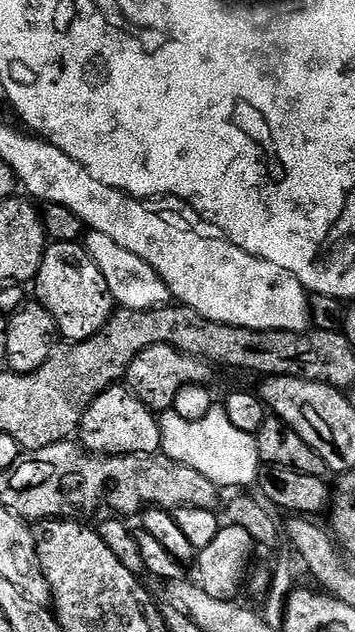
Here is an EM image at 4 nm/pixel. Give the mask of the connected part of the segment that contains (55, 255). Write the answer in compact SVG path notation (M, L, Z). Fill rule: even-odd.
M51 242L46 248L38 276L32 280L37 302L41 303L56 321L63 340L79 343L92 337L110 320L116 310L104 273L96 269L96 261L88 257L85 246L77 243Z

